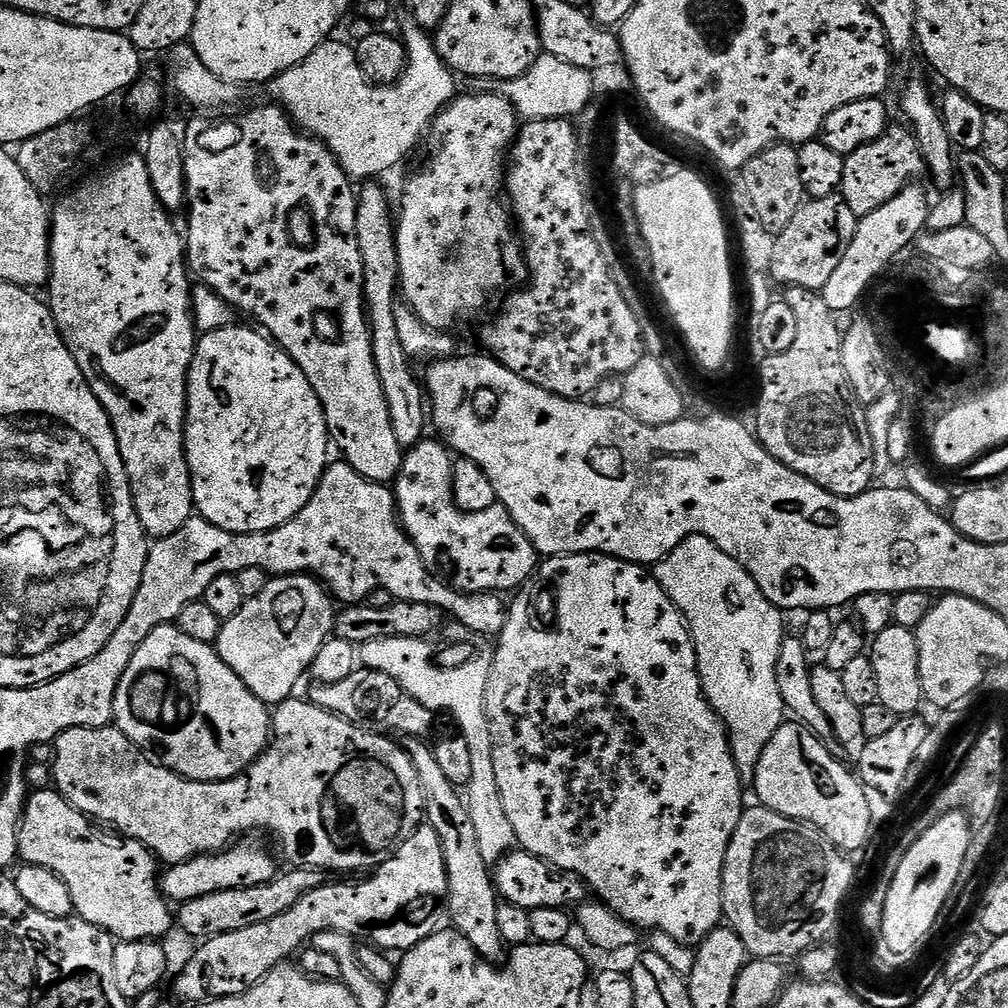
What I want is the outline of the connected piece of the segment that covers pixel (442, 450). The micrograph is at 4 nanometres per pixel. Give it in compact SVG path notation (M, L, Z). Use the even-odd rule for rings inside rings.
M425 438L420 443L404 452L404 460L400 464L400 472L394 481L396 510L404 532L414 542L418 554L422 554L422 562L438 579L455 588L458 592L495 592L497 594L515 593L523 588L538 567L536 547L526 538L526 534L514 522L514 518L497 503L490 510L482 510L478 514L460 511L454 502L452 489L452 461L449 449L439 439Z

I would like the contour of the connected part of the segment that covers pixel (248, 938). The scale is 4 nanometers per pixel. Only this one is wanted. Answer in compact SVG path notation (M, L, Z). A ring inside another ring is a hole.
M427 822L421 823L410 839L369 876L372 877L361 884L325 882L298 898L278 918L246 926L246 930L209 936L177 974L173 994L184 1004L207 1005L213 1000L250 992L259 980L264 980L279 964L291 961L320 932L341 932L385 953L403 954L441 927L440 919L445 919L448 902L446 858L438 834Z

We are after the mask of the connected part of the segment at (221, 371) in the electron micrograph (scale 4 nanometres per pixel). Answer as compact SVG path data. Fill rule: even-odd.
M233 326L203 333L188 371L184 453L192 476L192 503L199 519L231 532L269 532L290 522L310 502L330 463L326 414L310 378L275 340L252 328Z

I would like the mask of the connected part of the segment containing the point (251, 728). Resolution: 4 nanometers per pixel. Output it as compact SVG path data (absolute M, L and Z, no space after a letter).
M163 624L162 627L154 629L146 638L146 642L142 642L142 646L138 646L134 658L130 658L130 666L126 666L126 674L122 674L122 682L118 682L118 690L114 698L114 724L122 734L126 734L126 738L133 740L139 748L143 748L159 763L167 766L170 771L185 776L187 780L197 780L198 782L218 782L219 780L229 780L235 776L241 776L268 747L268 741L272 734L269 705L260 701L243 684L242 678L234 674L234 670L219 657L213 645L194 642L194 638L182 634L182 630L172 624Z

